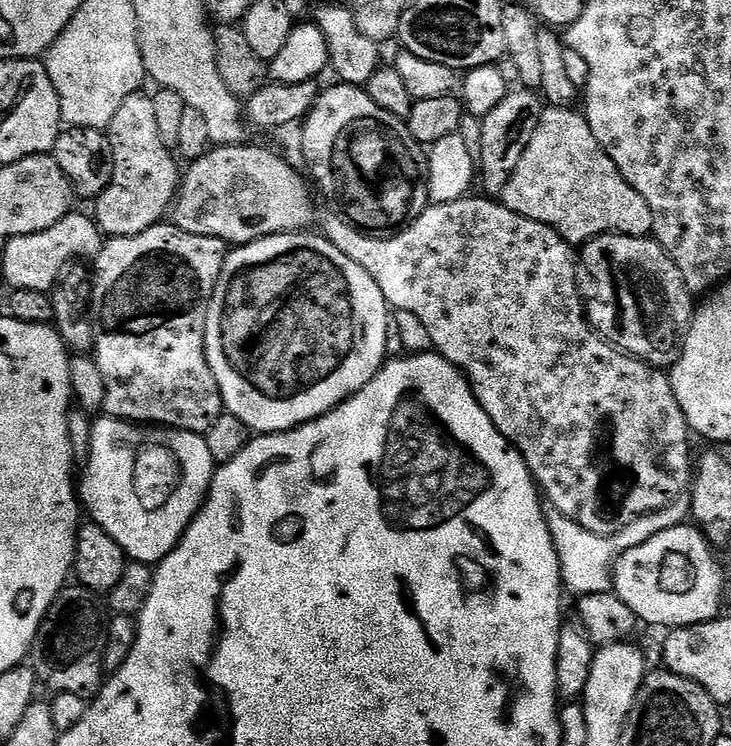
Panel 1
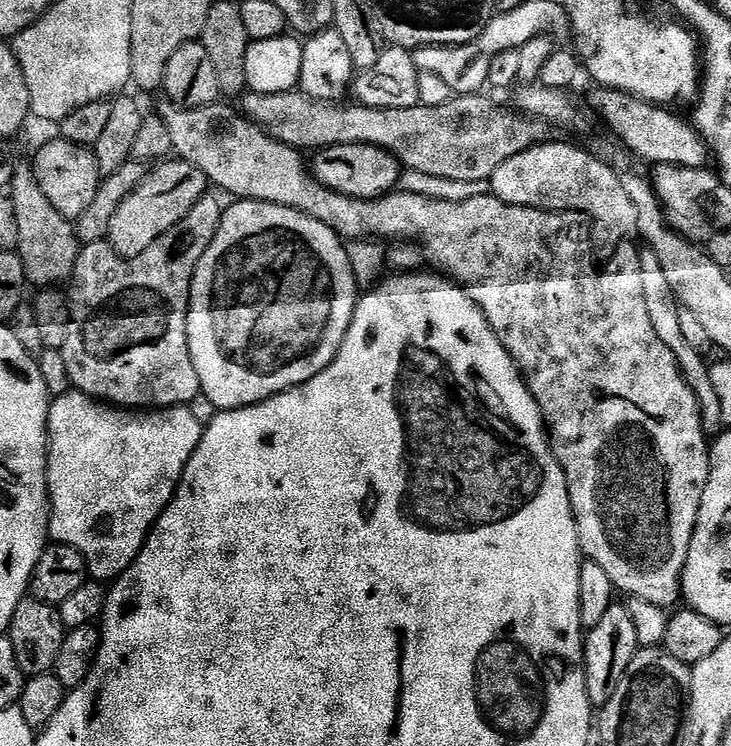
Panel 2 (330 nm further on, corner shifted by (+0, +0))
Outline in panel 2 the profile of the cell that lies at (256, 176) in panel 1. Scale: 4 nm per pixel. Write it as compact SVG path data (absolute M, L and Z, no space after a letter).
M169 158L157 163L145 175L144 181L127 192L110 218L110 230L106 237L117 256L132 260L145 252L162 234L176 228L190 214L190 210L206 195L210 181L198 166L179 158Z

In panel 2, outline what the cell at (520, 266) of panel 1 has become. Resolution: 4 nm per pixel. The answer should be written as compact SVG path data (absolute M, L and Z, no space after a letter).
M217 102L205 108L168 106L168 109L163 109L164 125L166 130L170 130L173 153L179 159L198 166L198 170L202 170L202 174L206 174L208 181L215 187L217 184L222 191L229 192L232 198L261 200L304 212L308 216L318 218L318 222L333 228L345 241L385 238L384 236L415 238L419 241L425 261L437 273L443 274L447 279L468 290L474 298L474 302L482 310L482 314L486 314L486 318L490 322L494 334L498 334L502 346L506 346L506 350L524 373L528 389L532 391L534 398L540 404L551 443L554 445L556 456L560 459L560 464L566 474L572 512L576 516L581 553L587 559L598 562L598 566L602 566L602 570L606 570L606 575L610 577L613 589L617 593L625 592L625 597L654 602L654 606L665 610L675 609L677 607L675 604L681 603L682 600L682 577L688 557L688 548L692 545L694 530L698 522L698 510L702 506L702 494L706 490L706 482L708 475L712 473L713 463L710 455L710 440L704 431L704 423L700 417L698 398L694 394L694 390L690 390L682 370L676 365L674 354L666 347L666 342L662 342L662 338L658 338L658 330L654 330L654 322L650 320L650 313L646 307L646 293L642 291L641 249L635 248L632 242L619 245L615 249L616 273L613 276L607 276L606 273L599 272L595 262L592 261L594 237L590 231L589 221L583 212L547 212L545 208L527 208L517 204L507 204L491 194L472 197L468 201L456 203L432 200L430 197L419 196L403 190L389 192L381 200L355 200L349 196L343 196L317 182L306 160L300 157L303 155L297 149L291 148L289 144L280 144L264 129L253 124L251 120L238 112L236 116L235 110L227 108L224 104L227 103Z

